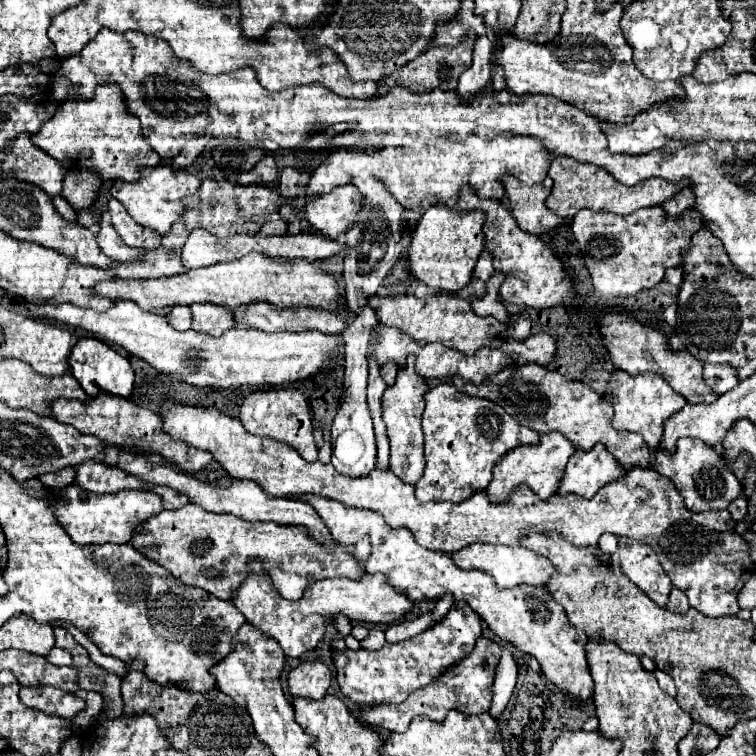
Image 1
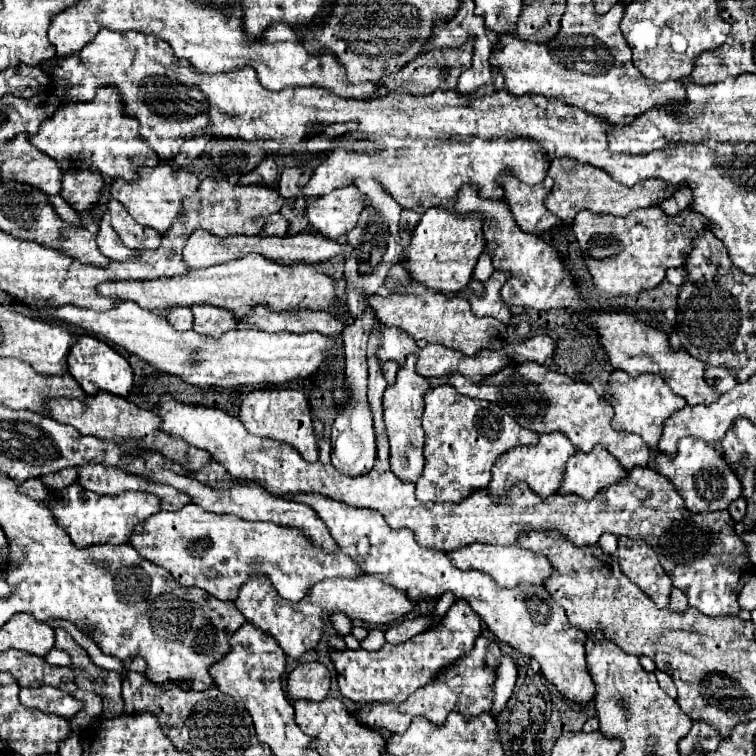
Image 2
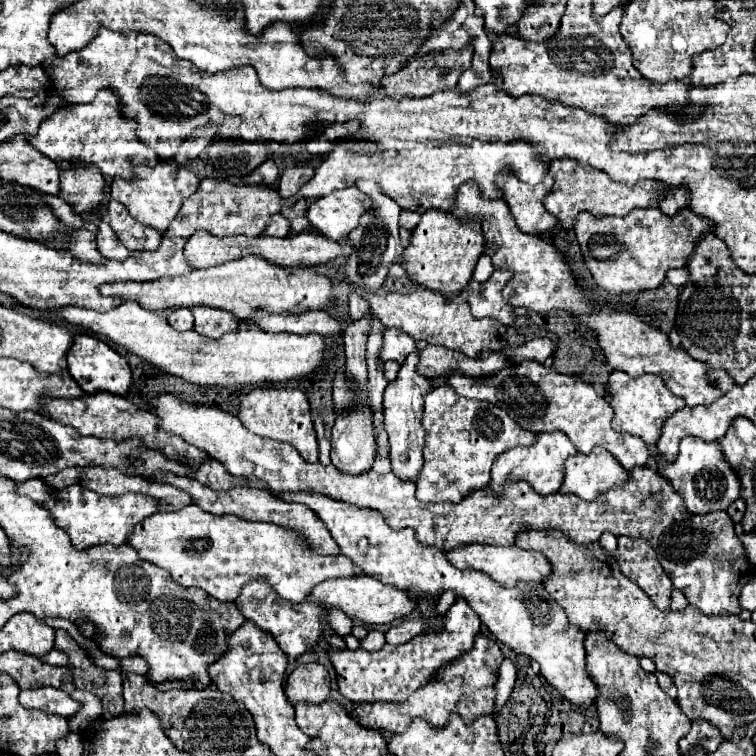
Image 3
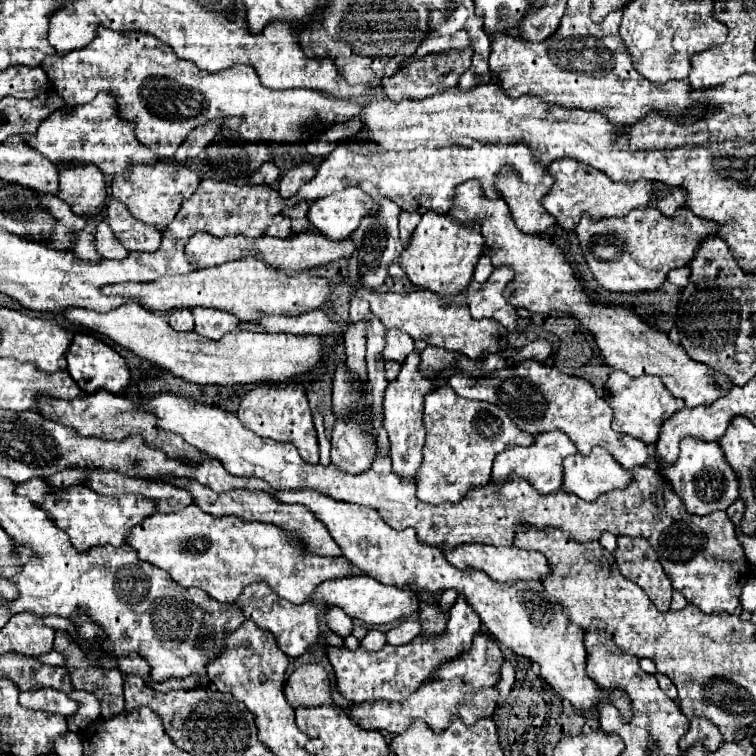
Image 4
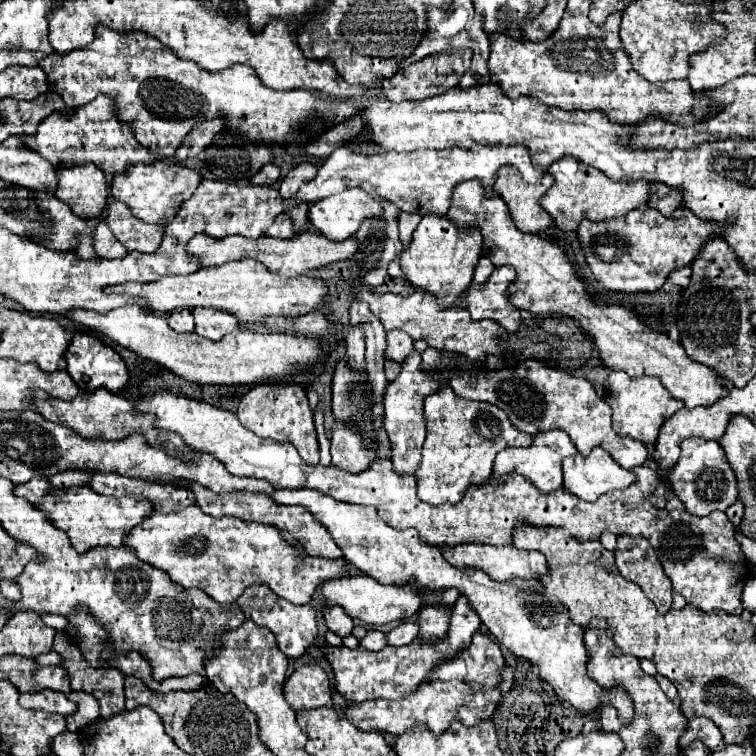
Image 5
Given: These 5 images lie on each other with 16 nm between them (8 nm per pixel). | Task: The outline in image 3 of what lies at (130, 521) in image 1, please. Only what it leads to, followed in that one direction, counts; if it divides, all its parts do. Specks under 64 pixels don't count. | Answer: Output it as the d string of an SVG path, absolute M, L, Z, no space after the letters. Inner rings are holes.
M32 478L28 482L22 482L18 486L18 494L24 494L30 500L42 504L50 512L54 522L64 532L68 532L76 548L90 548L90 546L102 546L102 544L122 546L128 540L132 528L140 524L140 520L158 512L158 504L150 496L136 496L132 492L122 494L120 498L98 496L96 492L80 484L68 486L64 490L50 490L50 486L42 478Z

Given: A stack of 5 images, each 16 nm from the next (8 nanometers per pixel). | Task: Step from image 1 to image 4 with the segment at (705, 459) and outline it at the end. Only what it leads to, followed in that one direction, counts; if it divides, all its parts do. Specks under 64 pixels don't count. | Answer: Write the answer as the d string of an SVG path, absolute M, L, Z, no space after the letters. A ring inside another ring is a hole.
M684 438L680 444L680 458L676 464L662 470L664 478L672 484L674 492L684 502L686 510L698 516L710 514L714 510L726 510L738 500L738 478L730 468L724 450L718 442L706 442L700 438Z

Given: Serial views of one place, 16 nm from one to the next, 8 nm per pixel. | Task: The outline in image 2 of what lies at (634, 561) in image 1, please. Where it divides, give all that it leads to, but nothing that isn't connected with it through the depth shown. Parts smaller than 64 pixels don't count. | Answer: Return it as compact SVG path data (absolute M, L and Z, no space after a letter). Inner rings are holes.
M628 536L618 538L618 562L624 576L638 584L658 608L668 608L672 582L662 570L656 552L644 540L632 540Z

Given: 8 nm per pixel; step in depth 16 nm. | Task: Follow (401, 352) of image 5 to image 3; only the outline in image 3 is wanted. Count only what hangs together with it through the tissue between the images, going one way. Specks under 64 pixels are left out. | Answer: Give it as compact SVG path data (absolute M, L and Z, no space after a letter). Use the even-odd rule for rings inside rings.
M396 328L384 332L384 348L380 352L380 358L384 362L394 360L398 364L404 364L404 360L410 352L418 352L418 350L414 346L414 340L406 332L400 332Z

